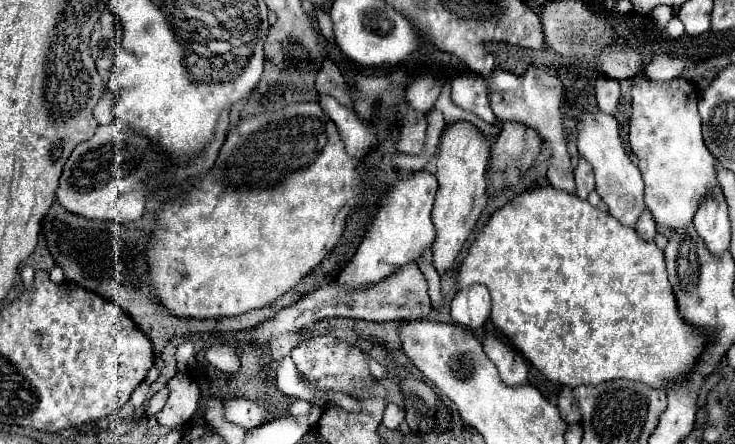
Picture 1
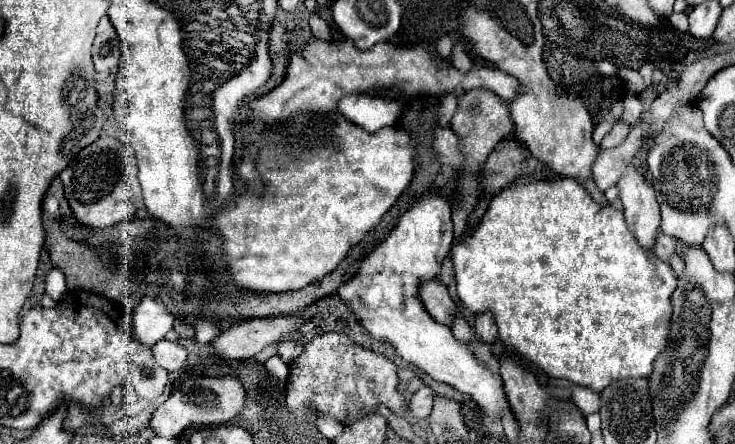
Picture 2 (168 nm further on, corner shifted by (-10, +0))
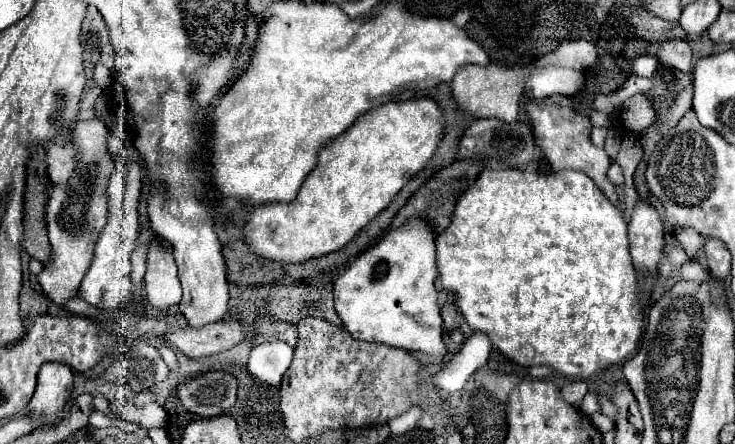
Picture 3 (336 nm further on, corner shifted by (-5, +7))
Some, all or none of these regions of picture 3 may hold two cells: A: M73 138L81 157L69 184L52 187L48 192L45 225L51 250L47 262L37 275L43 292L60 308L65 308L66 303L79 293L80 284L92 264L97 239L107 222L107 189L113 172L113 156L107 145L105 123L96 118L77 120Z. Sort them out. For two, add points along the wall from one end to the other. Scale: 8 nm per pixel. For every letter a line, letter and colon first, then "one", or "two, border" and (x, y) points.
A: one

